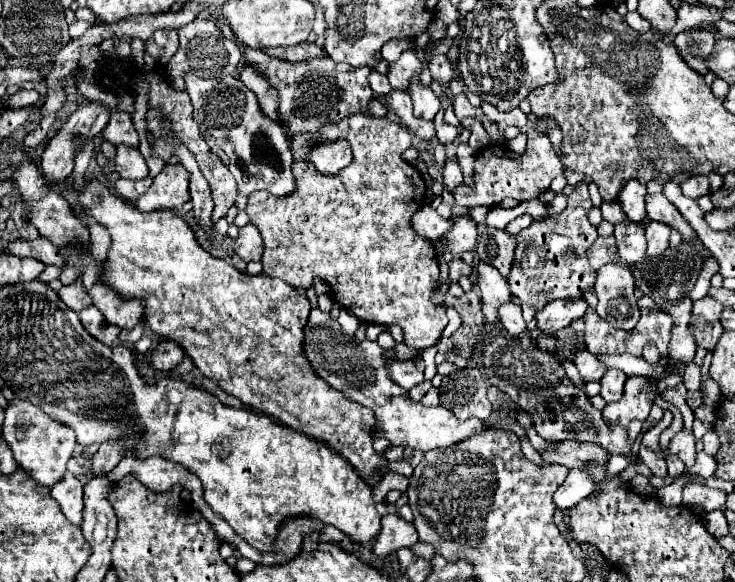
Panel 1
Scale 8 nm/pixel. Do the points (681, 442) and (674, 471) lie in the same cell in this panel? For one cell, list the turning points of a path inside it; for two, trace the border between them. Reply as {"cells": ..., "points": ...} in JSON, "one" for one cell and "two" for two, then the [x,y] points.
{"cells":"two","points":[[665,454],[673,455],[677,458],[680,458],[684,462],[685,468]]}

